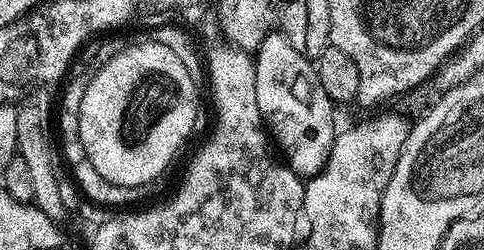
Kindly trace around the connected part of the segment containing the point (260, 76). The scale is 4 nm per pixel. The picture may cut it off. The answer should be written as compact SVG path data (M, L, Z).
M279 31L266 34L255 58L256 94L260 117L275 144L284 148L287 164L301 179L307 179L323 171L338 125L332 122L334 102L322 87L317 66L293 42L292 45Z

